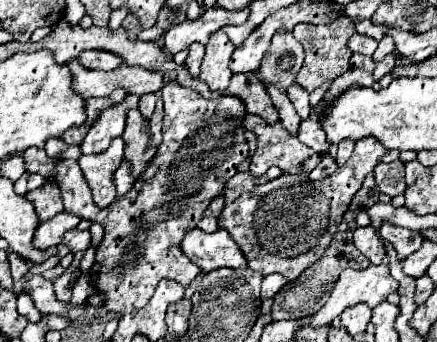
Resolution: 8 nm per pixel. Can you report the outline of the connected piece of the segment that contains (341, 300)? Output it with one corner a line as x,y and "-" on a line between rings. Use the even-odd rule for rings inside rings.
383,262
383,264
379,264
379,266
371,264
371,266
367,266
365,270
351,270
351,268
347,268
347,270
343,270
343,272
339,274
339,278
337,278
337,282
335,282
335,286
333,286
333,290
331,290
329,300
323,304
323,308
321,308
319,312
315,312
313,316
309,316
307,322
309,322
311,326
331,324
331,320
333,320
335,316
339,316
339,314
343,312
343,308
353,306
353,304
359,304
359,302
363,302
363,304
375,308
379,302
387,300
389,294
397,292
397,288
399,288
399,282
397,282
395,278
391,278
387,262

